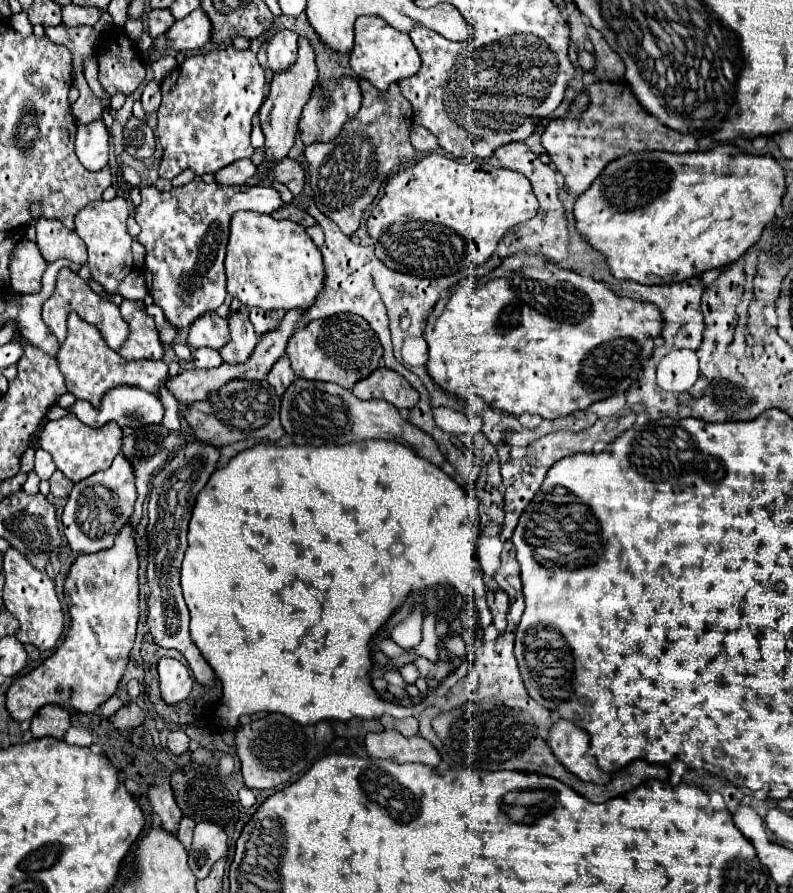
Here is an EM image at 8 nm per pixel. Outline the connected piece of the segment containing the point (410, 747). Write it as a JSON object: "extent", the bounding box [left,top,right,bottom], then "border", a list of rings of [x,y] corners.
{"extent":[365,731,441,767],"border":[[[397,731],[367,733],[365,749],[371,757],[391,759],[399,763],[423,763],[431,767],[437,767],[441,763],[439,751],[421,735],[403,737]]]}

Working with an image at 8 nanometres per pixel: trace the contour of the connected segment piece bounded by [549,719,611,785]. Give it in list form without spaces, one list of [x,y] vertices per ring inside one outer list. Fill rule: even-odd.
[[[557,719],[549,731],[549,747],[555,757],[583,781],[607,785],[611,775],[601,771],[597,759],[589,753],[589,735],[571,721]]]

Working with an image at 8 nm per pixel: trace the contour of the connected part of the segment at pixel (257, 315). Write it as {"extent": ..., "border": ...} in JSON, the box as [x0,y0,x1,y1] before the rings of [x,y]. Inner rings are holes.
{"extent":[251,307,285,337],"border":[[[259,307],[251,309],[251,323],[253,323],[259,337],[265,335],[267,331],[275,329],[283,317],[285,317],[285,311],[265,311]]]}

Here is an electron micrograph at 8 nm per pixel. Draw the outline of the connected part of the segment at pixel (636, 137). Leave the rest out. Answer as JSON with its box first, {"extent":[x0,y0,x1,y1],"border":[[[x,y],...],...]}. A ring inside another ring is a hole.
{"extent":[541,81,697,195],"border":[[[595,81],[589,89],[589,107],[573,117],[565,113],[553,119],[541,139],[551,161],[565,175],[565,183],[571,195],[581,195],[599,177],[607,163],[639,151],[669,151],[669,153],[689,153],[697,151],[697,139],[693,135],[683,135],[675,129],[661,125],[651,113],[647,113],[635,99],[631,87],[623,81]]]}

